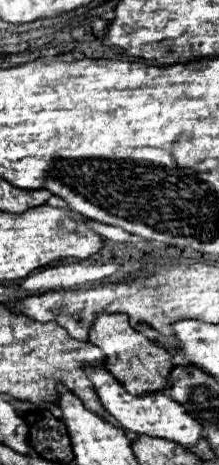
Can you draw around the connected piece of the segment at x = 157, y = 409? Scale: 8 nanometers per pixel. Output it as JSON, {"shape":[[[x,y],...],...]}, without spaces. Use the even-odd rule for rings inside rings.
{"shape":[[[85,365],[85,375],[91,379],[95,393],[103,407],[117,419],[117,423],[125,431],[133,431],[137,435],[149,435],[149,437],[163,437],[169,441],[175,441],[179,445],[195,445],[203,437],[203,427],[197,423],[177,401],[167,397],[165,393],[145,393],[145,395],[129,395],[119,381],[105,371],[105,367],[91,367]]]}

